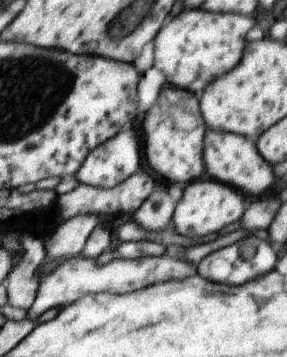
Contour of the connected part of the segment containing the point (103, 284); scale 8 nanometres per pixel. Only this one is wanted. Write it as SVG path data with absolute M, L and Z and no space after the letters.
M165 254L161 256L148 256L137 260L127 259L111 259L105 265L97 265L95 258L83 258L81 255L67 258L64 262L57 266L49 275L44 275L40 281L40 289L37 293L36 301L31 307L28 318L31 320L41 317L45 311L59 307L59 305L69 305L79 297L85 297L87 293L99 293L107 291L107 293L127 293L127 291L135 291L135 289L143 289L147 285L153 283L161 283L161 281L179 281L185 277L196 275L195 266L185 260L176 260L167 257Z

